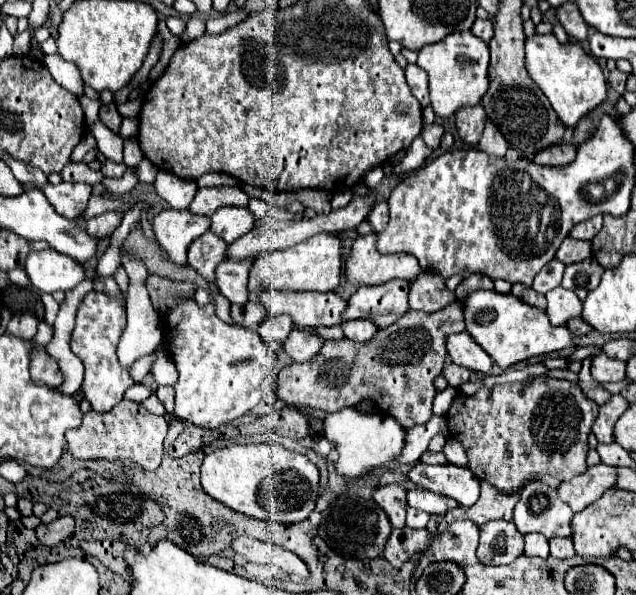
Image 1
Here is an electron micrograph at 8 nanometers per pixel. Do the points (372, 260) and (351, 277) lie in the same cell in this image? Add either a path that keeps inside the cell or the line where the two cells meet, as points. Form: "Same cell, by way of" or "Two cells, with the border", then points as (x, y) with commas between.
Same cell, by way of (363, 272)

